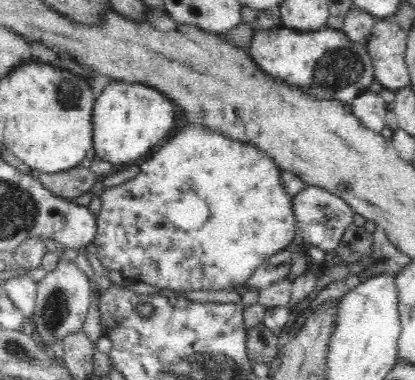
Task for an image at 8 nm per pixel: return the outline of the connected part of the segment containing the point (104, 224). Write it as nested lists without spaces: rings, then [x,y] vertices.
[[[184,127],[174,137],[166,141],[151,158],[139,161],[140,172],[129,181],[121,183],[112,188],[102,188],[99,195],[101,209],[97,219],[97,237],[94,239],[96,246],[96,257],[104,268],[118,271],[126,276],[130,283],[143,282],[160,289],[185,291],[220,291],[229,290],[248,282],[256,268],[264,264],[266,259],[286,250],[294,241],[297,230],[295,214],[293,212],[293,195],[289,194],[280,179],[282,169],[276,167],[276,163],[266,155],[258,153],[250,145],[242,145],[238,141],[230,141],[228,137],[208,131],[204,127]]]

